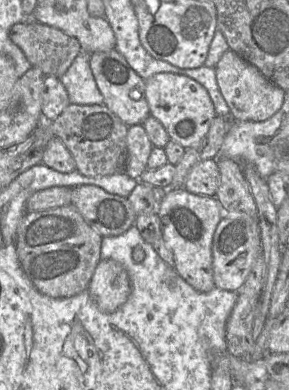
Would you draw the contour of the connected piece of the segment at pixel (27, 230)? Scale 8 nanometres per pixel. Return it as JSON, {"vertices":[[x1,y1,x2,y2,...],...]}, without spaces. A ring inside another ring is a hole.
{"vertices":[[73,205,25,213,16,232,18,264,32,286,54,299,73,297,88,290,101,261,103,237,92,228]]}

